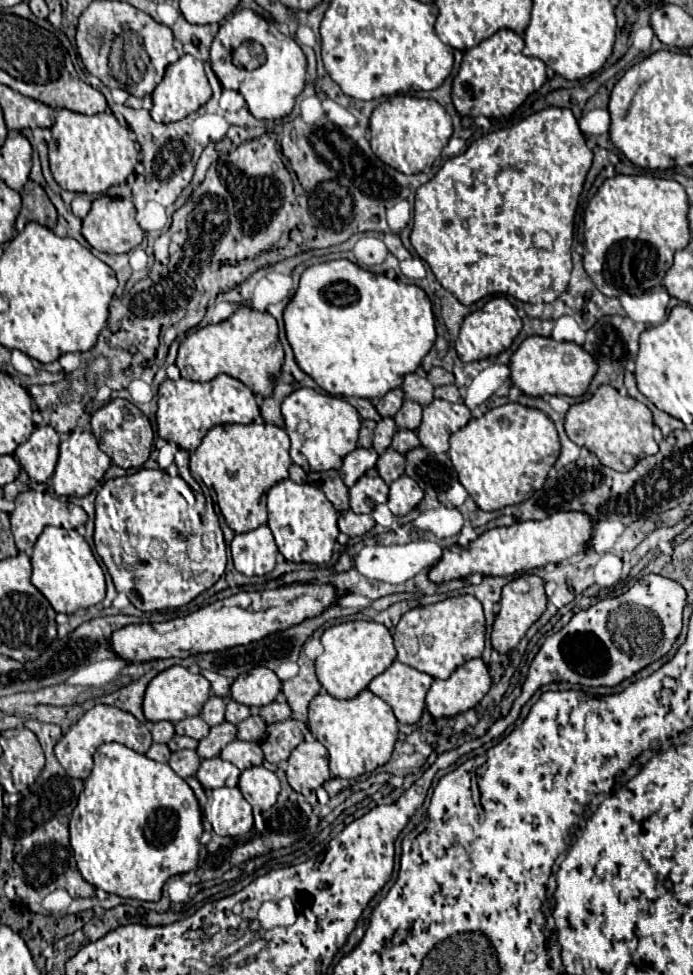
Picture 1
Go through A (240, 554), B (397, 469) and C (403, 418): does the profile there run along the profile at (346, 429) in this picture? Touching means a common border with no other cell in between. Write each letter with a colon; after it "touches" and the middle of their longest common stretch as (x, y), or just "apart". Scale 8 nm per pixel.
A: apart
B: apart
C: apart

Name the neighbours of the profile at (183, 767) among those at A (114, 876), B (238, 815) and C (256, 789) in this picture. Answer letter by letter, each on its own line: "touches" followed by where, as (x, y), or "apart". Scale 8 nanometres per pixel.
A: touches (175, 771)
B: apart
C: apart

